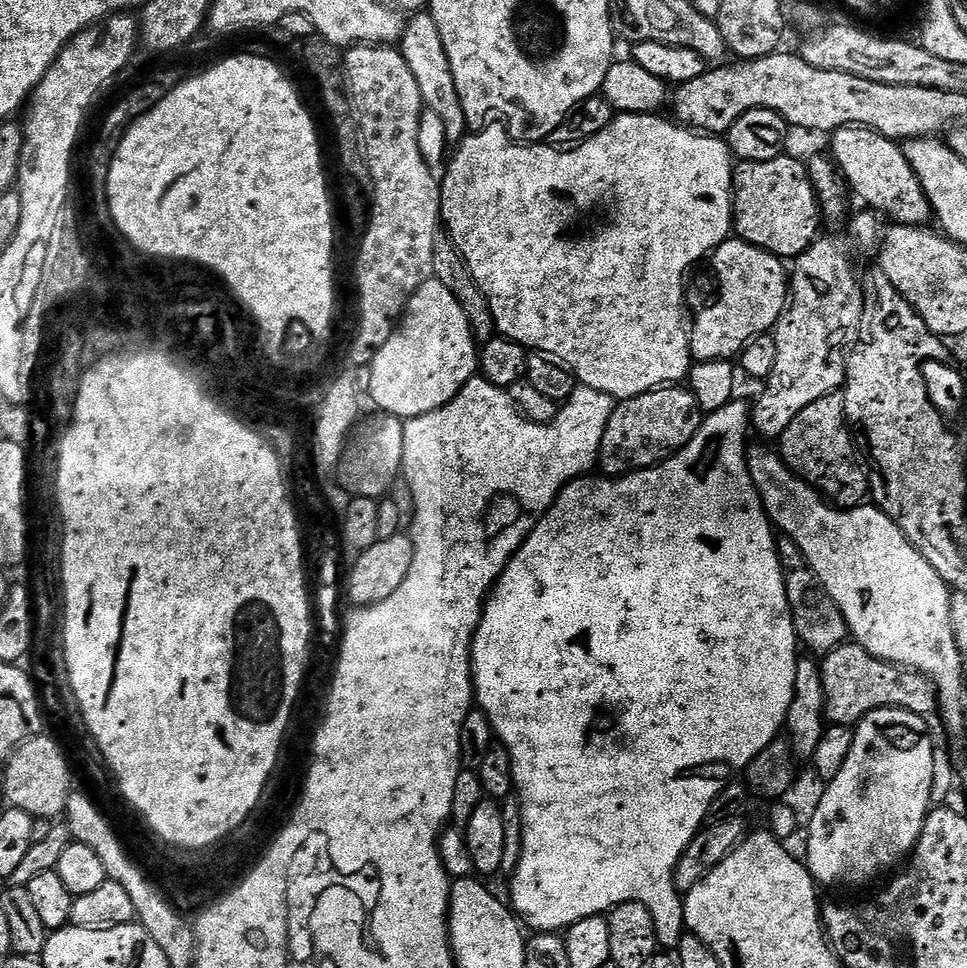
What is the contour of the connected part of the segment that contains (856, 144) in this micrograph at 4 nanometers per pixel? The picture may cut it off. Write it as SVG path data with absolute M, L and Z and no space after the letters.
M855 126L831 133L830 140L831 159L835 161L855 199L857 196L864 206L875 210L881 217L889 216L889 221L897 224L923 228L933 223L932 204L926 198L918 182L918 174L914 174L903 147L897 141L886 138L881 132Z

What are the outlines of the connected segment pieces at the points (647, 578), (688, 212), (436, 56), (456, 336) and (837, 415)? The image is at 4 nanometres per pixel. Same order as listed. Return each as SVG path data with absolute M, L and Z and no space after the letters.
M734 398L722 410L707 413L703 417L698 434L687 444L681 452L665 460L663 464L654 468L644 468L640 472L629 472L627 476L619 478L599 478L600 480L588 480L592 478L574 478L569 484L556 495L552 507L545 512L544 517L536 523L532 533L524 539L521 546L514 555L512 561L506 566L506 570L496 580L491 593L485 603L484 612L480 615L480 624L476 627L476 636L472 639L472 683L474 685L474 700L479 711L488 716L492 724L495 739L499 741L510 754L514 766L514 778L516 779L515 791L520 801L520 815L524 818L524 841L520 843L520 860L514 865L516 872L512 876L512 900L511 907L517 917L526 922L536 932L555 932L567 930L582 918L607 914L619 904L638 902L646 906L652 912L656 923L656 935L658 944L664 950L679 949L680 939L686 935L684 926L684 902L681 893L676 891L676 867L684 857L685 850L690 842L702 831L706 821L709 819L714 798L723 790L728 776L731 772L743 773L766 746L770 746L772 740L781 735L788 719L790 702L794 694L794 670L798 659L798 641L794 622L792 621L792 608L788 604L788 595L784 585L784 567L780 564L780 554L776 551L777 537L772 536L774 525L768 519L764 510L764 504L760 501L760 495L752 484L752 475L748 472L748 458L750 455L750 443L748 444L748 432L750 436L750 404L741 398Z
M660 114L617 115L610 126L602 130L602 134L569 147L569 152L547 148L549 145L544 142L513 142L504 130L476 130L471 133L473 136L465 135L460 149L451 153L446 164L448 173L442 176L440 186L440 219L443 227L468 263L474 282L478 282L482 294L486 294L497 333L505 340L518 342L531 351L558 354L558 358L566 362L583 387L602 390L602 394L610 394L616 402L652 392L655 388L676 386L687 381L694 363L690 308L686 303L688 268L695 269L734 232L734 157L727 143L719 135L701 134L662 117Z
M416 14L407 21L406 31L399 43L404 53L406 66L414 70L414 78L418 78L420 93L425 105L437 112L450 134L463 133L466 128L464 111L458 98L458 86L454 86L454 74L450 70L450 58L446 58L446 46L442 46L442 34L438 34L438 22L430 14Z
M435 278L426 281L417 290L406 309L402 328L408 333L405 336L392 335L388 344L382 346L372 357L372 381L366 388L372 391L372 400L381 408L381 413L401 418L421 416L433 412L457 396L466 381L471 380L478 372L478 341L472 335L472 327L462 306L446 290L441 280Z
M838 391L826 398L818 398L818 402L810 402L810 406L806 406L790 426L786 426L778 441L778 452L784 463L800 479L812 485L821 497L827 498L835 507L847 510L861 507L870 492L868 469L861 453L860 456L856 453L855 442L844 394Z

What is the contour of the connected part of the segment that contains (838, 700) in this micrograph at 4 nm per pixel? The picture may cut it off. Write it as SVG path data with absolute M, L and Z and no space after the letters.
M845 642L827 653L820 664L820 673L826 694L824 715L829 725L855 726L879 708L901 708L925 718L937 715L936 688L929 676L879 660L877 656L871 656L861 644Z

